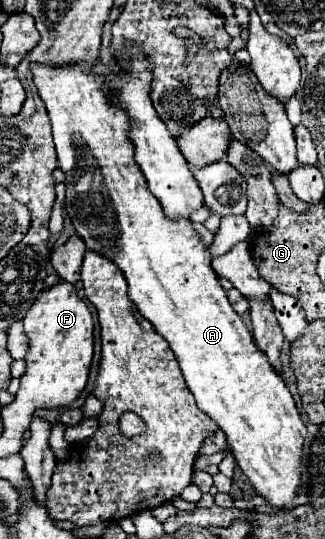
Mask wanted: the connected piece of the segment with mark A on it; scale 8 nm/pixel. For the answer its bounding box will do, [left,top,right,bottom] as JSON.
[31,65,307,507]

